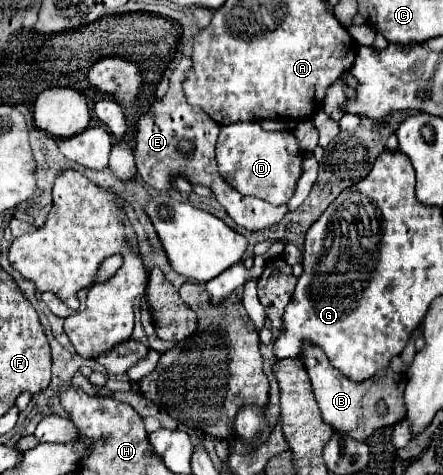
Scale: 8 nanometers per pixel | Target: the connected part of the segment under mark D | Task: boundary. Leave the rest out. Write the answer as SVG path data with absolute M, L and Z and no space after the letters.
M257 121L225 125L217 139L219 173L237 191L261 197L273 205L283 205L291 199L295 181L301 175L301 159L303 151L291 131L263 131Z

